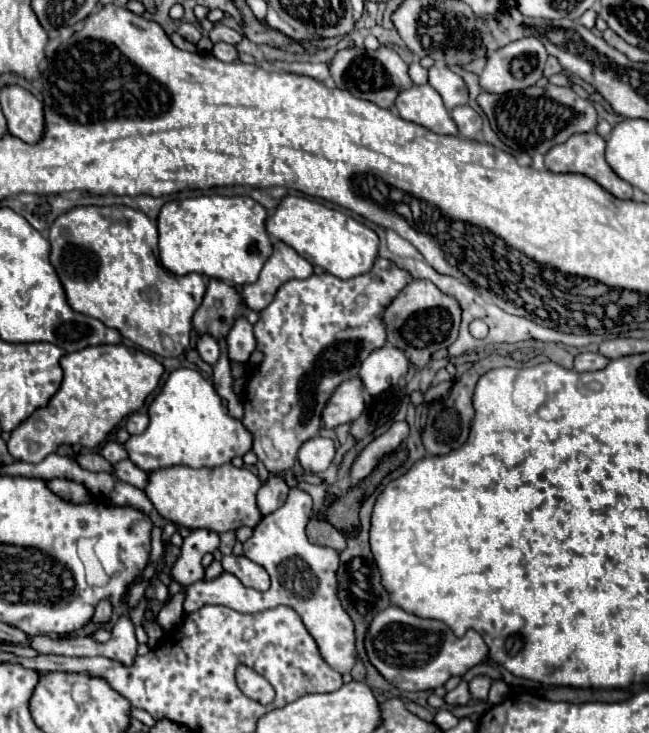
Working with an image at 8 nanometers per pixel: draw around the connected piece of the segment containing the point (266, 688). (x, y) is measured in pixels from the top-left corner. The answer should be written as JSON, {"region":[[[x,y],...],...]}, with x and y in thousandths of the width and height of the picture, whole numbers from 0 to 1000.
{"region":[[[384,909],[365,911],[365,933],[378,950],[384,950],[387,955],[396,955],[402,960],[414,960],[424,952],[421,936],[402,920],[387,914]]]}

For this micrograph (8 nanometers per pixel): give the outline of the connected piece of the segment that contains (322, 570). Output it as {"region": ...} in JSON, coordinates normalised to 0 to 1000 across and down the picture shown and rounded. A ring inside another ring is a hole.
{"region":[[[448,666],[439,690],[424,696],[418,704],[408,704],[396,718],[390,731],[378,739],[378,759],[396,769],[402,769],[418,786],[418,802],[411,808],[399,808],[390,802],[371,799],[368,789],[356,780],[341,780],[328,791],[307,791],[294,799],[282,799],[285,819],[282,832],[294,838],[319,824],[337,824],[359,829],[365,835],[402,835],[424,827],[448,827],[461,835],[467,851],[492,881],[495,898],[519,917],[541,917],[550,895],[547,895],[547,865],[544,849],[535,835],[525,829],[519,819],[519,786],[516,778],[522,772],[522,756],[513,748],[485,745],[470,731],[470,718],[479,704],[479,677],[461,666]]]}

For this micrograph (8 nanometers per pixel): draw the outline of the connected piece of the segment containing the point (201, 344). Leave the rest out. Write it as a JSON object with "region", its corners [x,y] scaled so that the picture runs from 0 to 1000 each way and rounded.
{"region":[[[307,458],[304,480],[319,497],[328,499],[337,488],[337,469],[334,469],[334,464],[328,464],[328,458]]]}

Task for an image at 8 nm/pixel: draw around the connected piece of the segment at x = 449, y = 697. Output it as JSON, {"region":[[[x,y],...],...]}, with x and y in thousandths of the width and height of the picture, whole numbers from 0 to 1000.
{"region":[[[710,929],[709,933],[684,950],[684,956],[695,963],[716,962],[716,941],[723,941],[721,932]]]}

